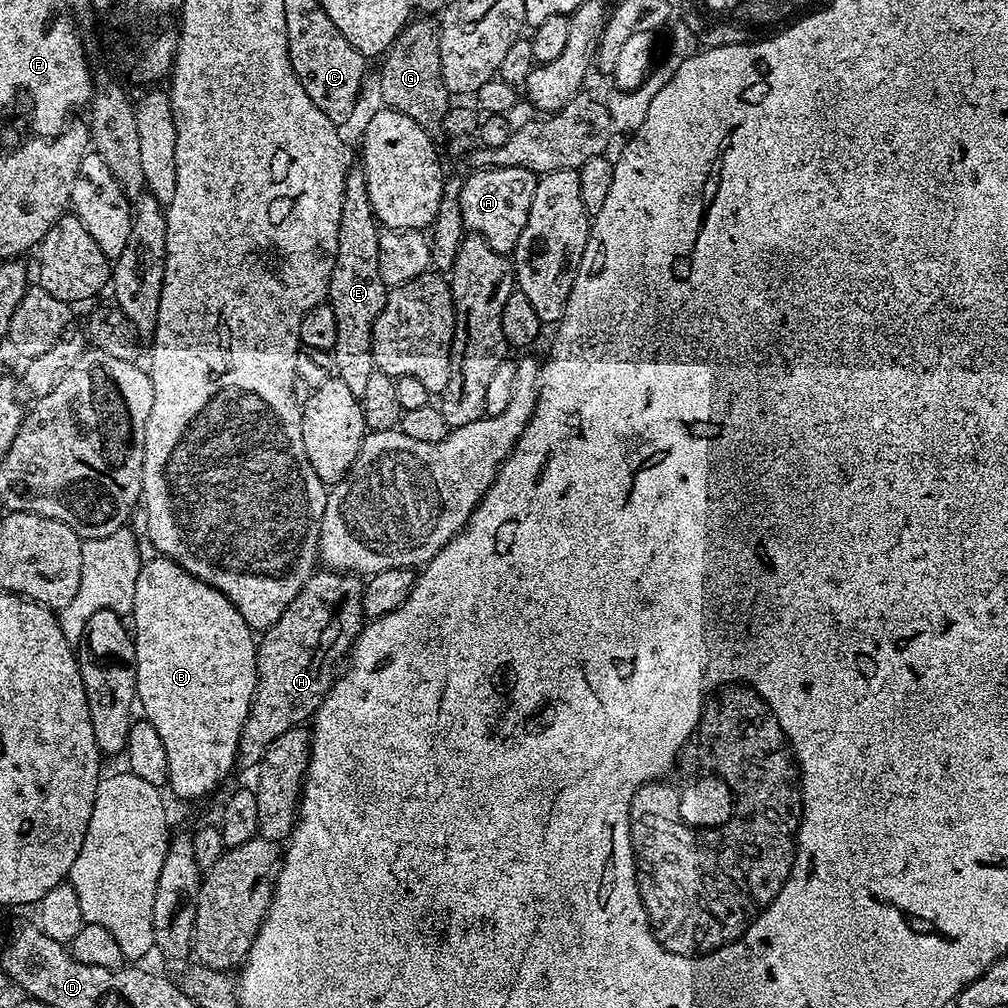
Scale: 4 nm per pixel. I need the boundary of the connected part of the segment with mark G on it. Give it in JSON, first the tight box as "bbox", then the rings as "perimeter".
{"bbox":[380,19,450,130],"perimeter":[[[413,19],[396,39],[384,62],[380,68],[383,103],[395,112],[406,114],[406,118],[414,118],[418,126],[429,130],[439,129],[450,107],[450,93],[442,78],[440,34],[437,25],[433,21],[431,24],[428,20]]]}

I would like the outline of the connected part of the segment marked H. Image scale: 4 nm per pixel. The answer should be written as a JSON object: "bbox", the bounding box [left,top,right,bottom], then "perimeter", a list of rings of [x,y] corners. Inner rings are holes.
{"bbox":[236,568,363,770],"perimeter":[[[325,568],[317,569],[283,612],[278,622],[265,629],[256,650],[256,699],[242,726],[240,745],[236,751],[236,763],[241,769],[243,767],[249,770],[255,769],[266,754],[266,750],[270,750],[270,742],[274,742],[274,738],[286,734],[286,730],[301,727],[316,715],[321,702],[328,697],[328,692],[332,688],[334,679],[332,667],[341,659],[337,652],[319,652],[318,647],[330,640],[332,630],[342,628],[340,626],[342,616],[344,616],[344,626],[356,624],[356,614],[358,610],[362,610],[362,592],[363,581],[357,575]]]}

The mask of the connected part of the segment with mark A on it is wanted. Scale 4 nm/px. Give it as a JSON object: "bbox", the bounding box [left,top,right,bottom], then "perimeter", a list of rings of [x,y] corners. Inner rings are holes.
{"bbox":[460,168,538,253],"perimeter":[[[481,168],[471,174],[465,179],[460,199],[465,229],[486,238],[495,252],[512,253],[518,238],[522,238],[522,230],[526,230],[538,176],[524,168]]]}

